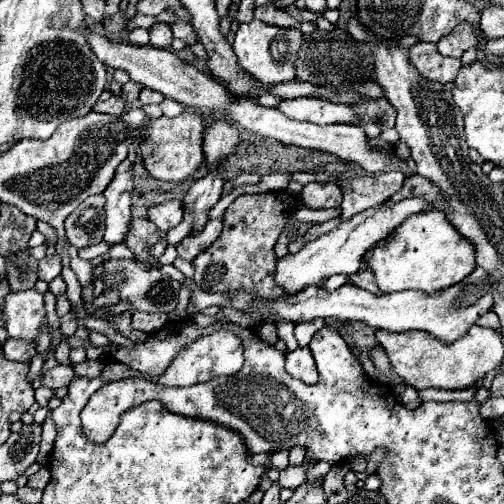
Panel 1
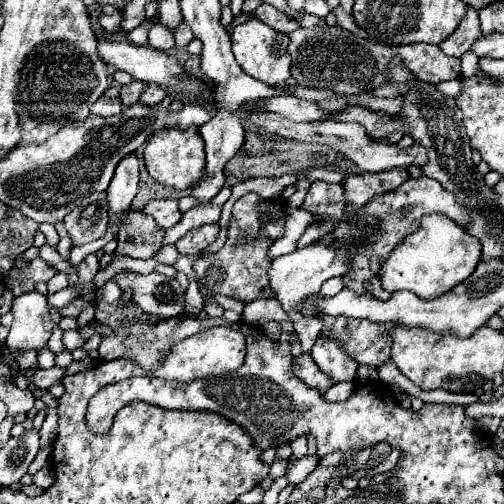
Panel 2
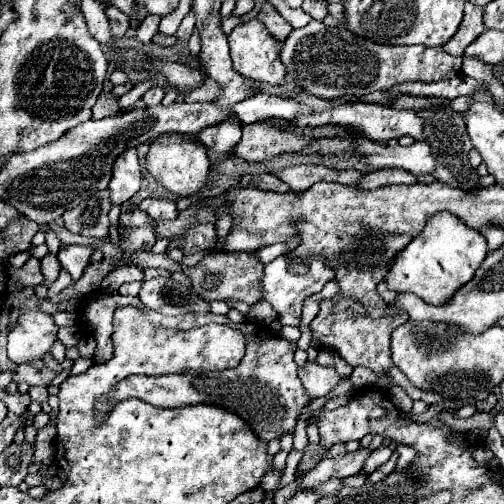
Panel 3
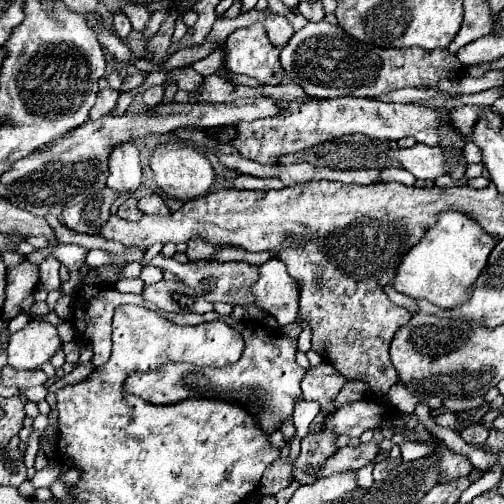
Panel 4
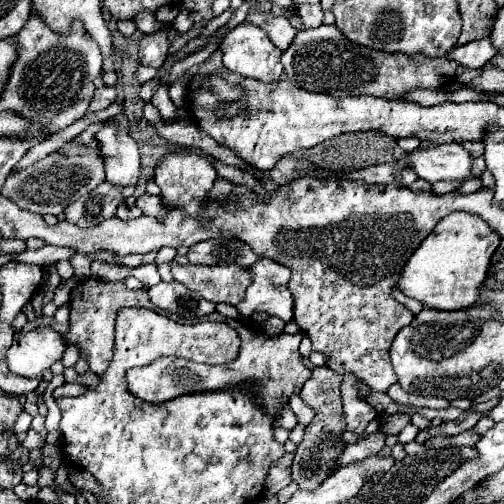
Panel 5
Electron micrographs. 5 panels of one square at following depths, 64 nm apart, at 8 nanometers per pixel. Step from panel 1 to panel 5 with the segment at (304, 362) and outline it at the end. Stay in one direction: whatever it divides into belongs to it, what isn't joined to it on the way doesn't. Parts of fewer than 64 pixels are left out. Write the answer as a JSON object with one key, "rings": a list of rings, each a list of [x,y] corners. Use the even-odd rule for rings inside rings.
{"rings":[[[322,366],[312,370],[312,376],[306,380],[306,384],[300,390],[300,398],[304,400],[304,404],[316,412],[312,422],[304,430],[304,440],[300,442],[294,454],[292,480],[298,484],[300,490],[310,490],[310,492],[316,490],[338,468],[338,458],[346,448],[346,442],[342,438],[346,432],[346,422],[340,400],[340,382],[342,382],[342,374],[336,374],[330,368]]]}

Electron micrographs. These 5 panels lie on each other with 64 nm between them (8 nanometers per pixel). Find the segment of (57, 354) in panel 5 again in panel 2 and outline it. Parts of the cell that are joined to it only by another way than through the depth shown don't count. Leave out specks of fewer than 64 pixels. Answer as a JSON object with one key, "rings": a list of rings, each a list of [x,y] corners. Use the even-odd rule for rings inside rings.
{"rings":[[[38,292],[22,294],[14,298],[12,310],[14,322],[10,326],[10,334],[6,338],[6,346],[10,352],[26,352],[36,350],[40,352],[50,336],[52,336],[52,316],[48,312],[46,296]]]}

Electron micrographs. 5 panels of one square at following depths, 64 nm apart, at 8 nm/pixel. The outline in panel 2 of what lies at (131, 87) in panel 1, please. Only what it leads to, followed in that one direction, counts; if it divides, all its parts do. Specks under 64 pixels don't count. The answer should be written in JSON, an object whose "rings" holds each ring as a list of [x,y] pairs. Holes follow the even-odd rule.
{"rings":[[[134,80],[132,84],[128,84],[128,86],[124,86],[122,88],[122,92],[120,92],[120,100],[122,100],[122,106],[124,108],[128,108],[128,106],[132,106],[132,104],[136,104],[138,100],[140,100],[140,94],[144,92],[144,84],[140,84],[138,80]]]}

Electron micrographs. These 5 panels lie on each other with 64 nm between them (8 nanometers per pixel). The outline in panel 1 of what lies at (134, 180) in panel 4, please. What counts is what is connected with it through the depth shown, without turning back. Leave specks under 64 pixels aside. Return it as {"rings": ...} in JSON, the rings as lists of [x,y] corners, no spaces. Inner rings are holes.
{"rings":[[[124,160],[116,174],[114,180],[108,184],[104,190],[106,196],[106,232],[104,232],[104,242],[108,244],[118,244],[124,240],[128,228],[130,228],[130,200],[132,200],[132,190],[134,190],[134,162]]]}

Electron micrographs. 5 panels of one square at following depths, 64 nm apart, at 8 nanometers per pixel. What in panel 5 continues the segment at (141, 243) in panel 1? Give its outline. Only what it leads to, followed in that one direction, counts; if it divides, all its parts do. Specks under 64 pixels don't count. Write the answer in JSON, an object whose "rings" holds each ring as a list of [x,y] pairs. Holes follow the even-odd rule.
{"rings":[[[128,196],[128,198],[126,198],[126,200],[120,204],[120,208],[118,208],[116,216],[118,216],[120,220],[132,220],[132,218],[142,216],[140,208],[138,208],[134,202],[136,202],[136,198],[134,198],[134,196]]]}

